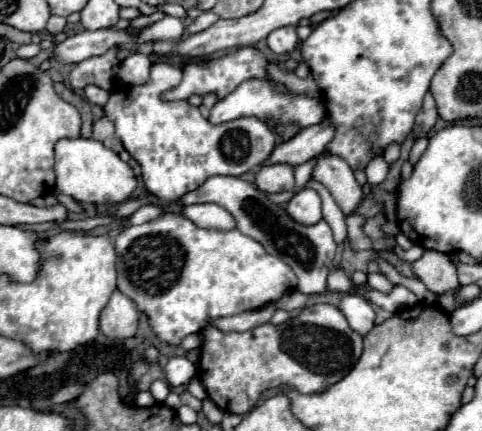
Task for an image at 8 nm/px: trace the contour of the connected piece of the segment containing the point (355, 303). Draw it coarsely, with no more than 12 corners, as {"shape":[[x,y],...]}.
{"shape":[[342,294],[338,310],[350,328],[366,336],[376,312],[358,294]]}

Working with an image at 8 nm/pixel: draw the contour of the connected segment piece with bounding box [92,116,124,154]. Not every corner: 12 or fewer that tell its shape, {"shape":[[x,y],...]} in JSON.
{"shape":[[106,116],[94,122],[92,138],[118,154],[124,150]]}

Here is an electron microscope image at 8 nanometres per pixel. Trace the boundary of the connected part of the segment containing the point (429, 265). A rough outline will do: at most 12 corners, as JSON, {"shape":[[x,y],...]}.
{"shape":[[426,250],[412,270],[434,294],[460,288],[456,260]]}

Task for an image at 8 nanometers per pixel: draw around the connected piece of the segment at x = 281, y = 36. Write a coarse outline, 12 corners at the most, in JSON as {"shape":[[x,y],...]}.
{"shape":[[294,26],[270,32],[268,48],[280,56],[292,54],[300,42]]}

